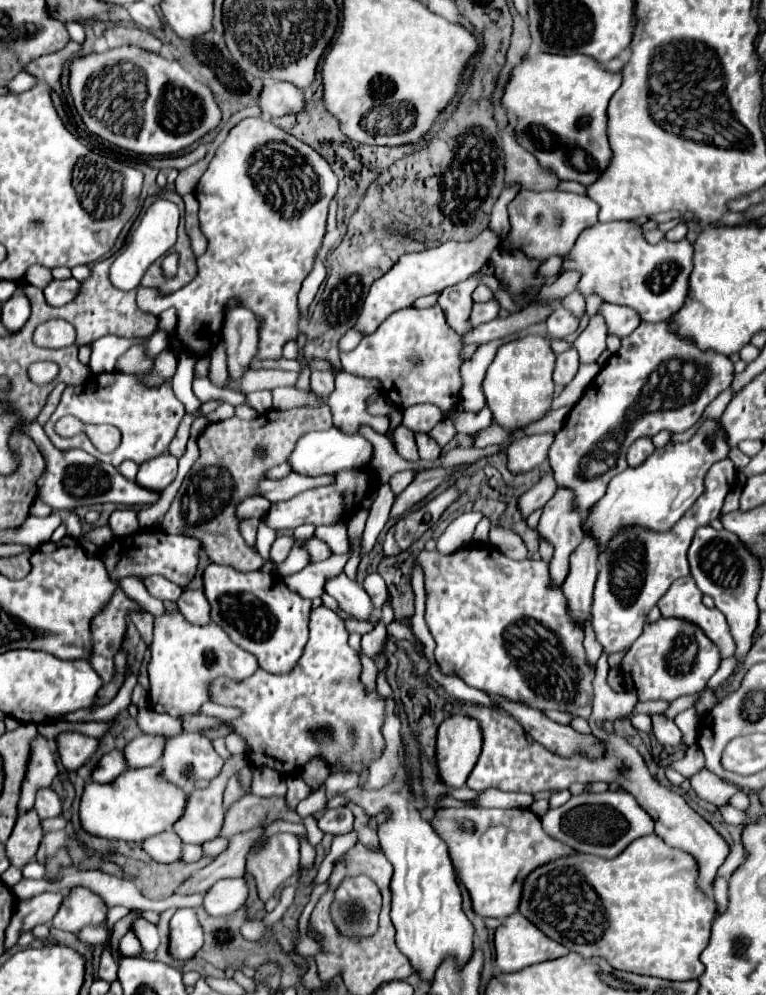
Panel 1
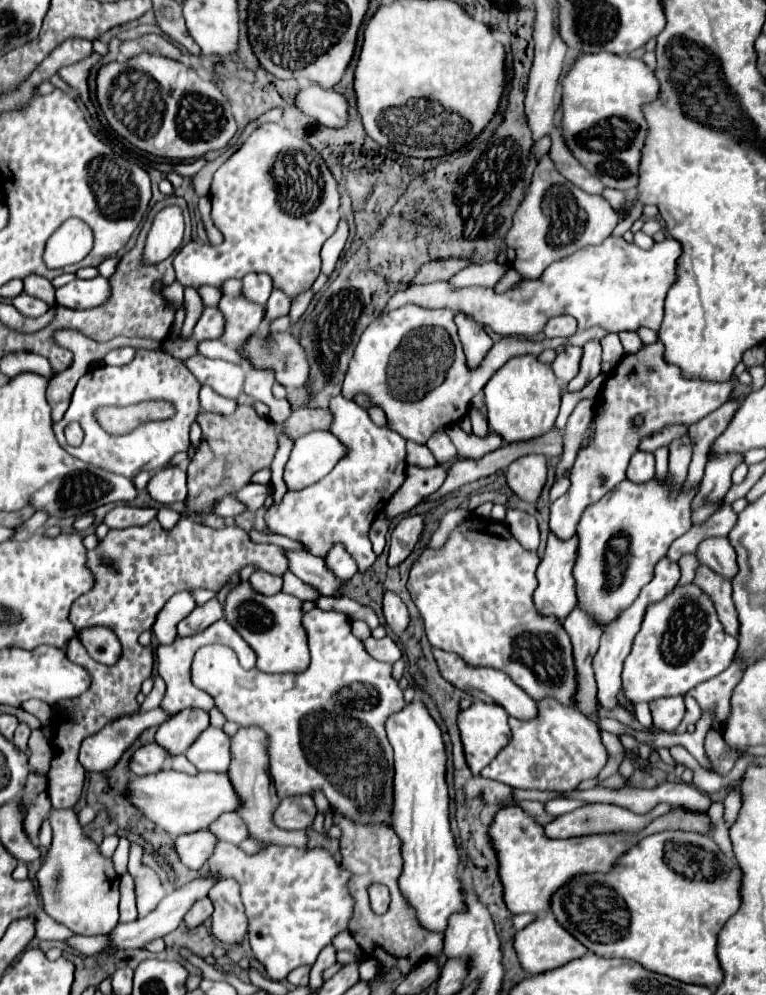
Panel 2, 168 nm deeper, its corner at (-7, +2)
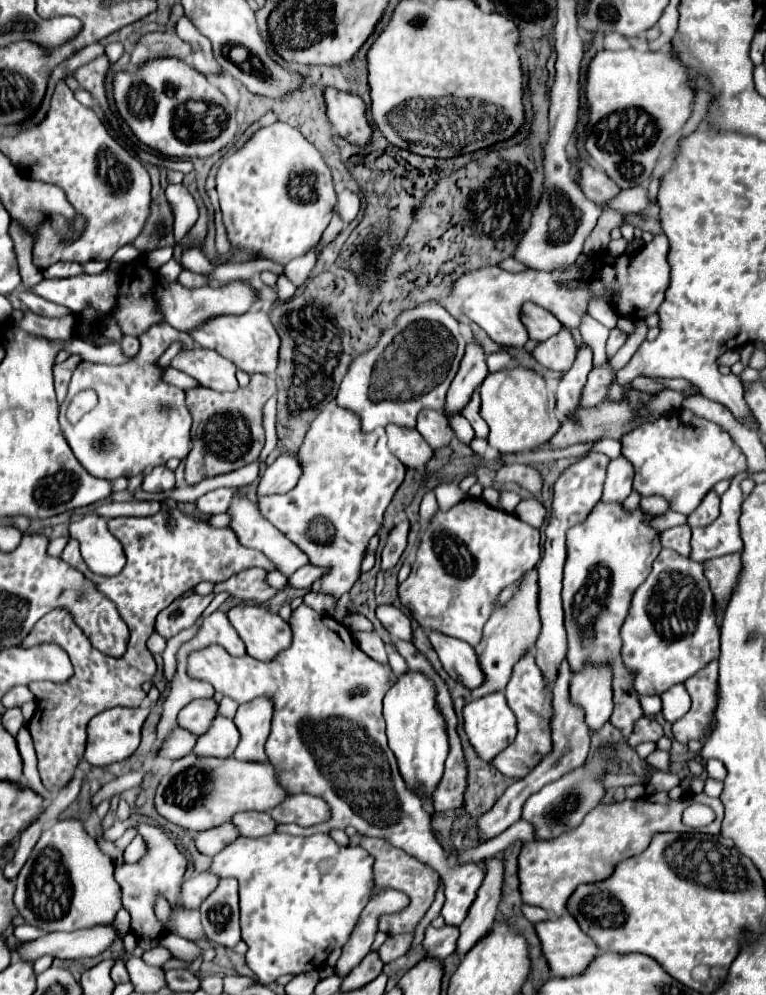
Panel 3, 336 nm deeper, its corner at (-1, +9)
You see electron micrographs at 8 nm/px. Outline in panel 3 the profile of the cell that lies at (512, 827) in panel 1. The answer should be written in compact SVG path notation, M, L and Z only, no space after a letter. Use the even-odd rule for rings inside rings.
M651 793L639 797L635 801L625 799L621 803L611 805L597 805L591 813L585 815L583 823L575 829L567 829L563 835L553 837L549 841L523 841L517 865L519 865L519 891L521 899L527 905L543 907L553 915L565 913L567 897L575 891L577 885L587 881L601 881L609 877L615 865L627 857L639 855L647 849L651 837L661 831L675 831L675 833L719 833L723 821L723 805L721 799L711 799L705 793L699 795L685 795L677 801L671 801L667 793ZM691 803L709 805L715 811L715 821L711 825L691 829L683 825L681 815Z

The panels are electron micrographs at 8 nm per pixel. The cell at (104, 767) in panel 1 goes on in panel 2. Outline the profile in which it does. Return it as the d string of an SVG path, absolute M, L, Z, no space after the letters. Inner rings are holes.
M151 742L151 744L139 748L133 754L133 760L129 762L129 768L135 776L153 774L153 772L163 770L167 758L169 758L169 752L165 752L165 748L161 748L157 742Z

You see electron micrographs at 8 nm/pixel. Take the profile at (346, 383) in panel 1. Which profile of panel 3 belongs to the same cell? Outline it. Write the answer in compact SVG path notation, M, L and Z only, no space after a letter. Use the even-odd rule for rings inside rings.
M329 401L311 423L311 429L299 449L299 457L303 461L305 471L297 487L283 495L259 497L257 505L261 515L283 535L287 535L301 551L305 551L313 565L333 567L323 581L315 583L313 591L333 593L335 597L341 597L353 587L353 583L361 575L361 561L365 549L369 545L369 539L379 531L383 513L405 479L405 465L399 463L399 459L389 451L385 429L375 429L371 433L361 431L359 415L351 413L345 407L339 407L335 401Z

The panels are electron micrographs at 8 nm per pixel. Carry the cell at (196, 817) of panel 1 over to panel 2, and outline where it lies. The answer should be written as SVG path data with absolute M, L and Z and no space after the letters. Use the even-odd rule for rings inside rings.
M227 812L225 816L219 816L219 820L213 822L209 830L219 840L225 840L225 842L231 842L231 844L241 844L243 840L249 838L249 830L245 828L245 822L233 812Z

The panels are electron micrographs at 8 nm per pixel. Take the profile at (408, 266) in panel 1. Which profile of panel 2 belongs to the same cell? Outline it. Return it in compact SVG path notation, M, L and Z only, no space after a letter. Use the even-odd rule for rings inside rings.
M457 258L429 262L429 264L425 264L425 266L417 272L413 284L429 284L429 282L435 282L435 280L449 280L449 278L453 278L461 268L465 268L465 266L469 266L469 264L471 264L471 262L467 262L467 260L457 260Z

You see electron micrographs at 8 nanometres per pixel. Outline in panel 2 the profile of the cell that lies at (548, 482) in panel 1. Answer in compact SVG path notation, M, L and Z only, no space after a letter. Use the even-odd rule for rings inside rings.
M579 400L575 410L569 416L569 422L565 426L565 452L561 456L561 464L557 468L557 476L561 476L567 468L573 466L575 458L577 458L577 450L583 438L583 432L587 430L591 418L595 414L595 400Z

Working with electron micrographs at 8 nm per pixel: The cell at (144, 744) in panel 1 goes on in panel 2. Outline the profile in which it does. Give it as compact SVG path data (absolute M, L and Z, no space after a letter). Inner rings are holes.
M185 708L171 720L159 726L155 740L167 748L171 756L185 754L185 750L197 740L197 736L209 726L209 712L201 708Z

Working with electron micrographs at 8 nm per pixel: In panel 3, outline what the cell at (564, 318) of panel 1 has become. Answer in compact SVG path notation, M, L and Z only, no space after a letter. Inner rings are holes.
M523 305L523 323L527 325L529 337L537 341L547 341L563 327L553 313L539 305Z

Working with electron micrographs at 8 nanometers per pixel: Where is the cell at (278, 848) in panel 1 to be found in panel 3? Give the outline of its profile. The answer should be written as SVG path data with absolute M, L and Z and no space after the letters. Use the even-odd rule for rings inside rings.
M265 697L249 701L247 705L239 705L233 721L241 733L241 741L233 753L233 759L269 763L265 755L265 741L271 731L271 717L271 701Z

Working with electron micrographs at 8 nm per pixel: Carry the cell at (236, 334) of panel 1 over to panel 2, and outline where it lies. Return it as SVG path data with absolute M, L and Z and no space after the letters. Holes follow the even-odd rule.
M273 288L271 296L269 296L267 304L265 304L265 320L271 322L271 320L277 318L277 316L285 316L285 314L289 314L289 304L291 304L289 296L287 296L283 290Z

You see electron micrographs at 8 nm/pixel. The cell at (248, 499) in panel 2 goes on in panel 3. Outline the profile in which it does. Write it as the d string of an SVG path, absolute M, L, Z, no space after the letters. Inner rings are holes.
M221 487L221 489L213 489L209 493L205 493L203 497L197 499L197 507L199 511L207 513L207 515L215 515L215 513L225 513L235 497L237 489L235 487Z

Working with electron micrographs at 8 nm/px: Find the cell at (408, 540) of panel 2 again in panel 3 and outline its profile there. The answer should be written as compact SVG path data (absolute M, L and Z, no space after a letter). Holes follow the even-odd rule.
M401 519L389 533L387 543L381 553L381 569L387 571L397 565L405 545L407 545L407 535L409 535L409 519Z

